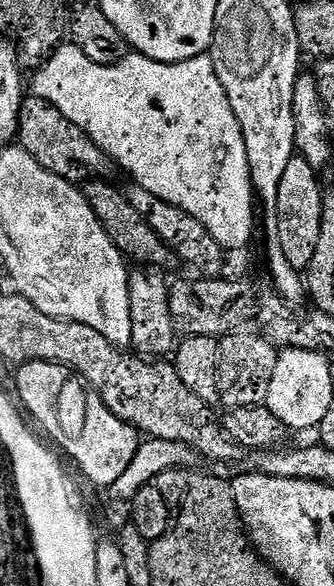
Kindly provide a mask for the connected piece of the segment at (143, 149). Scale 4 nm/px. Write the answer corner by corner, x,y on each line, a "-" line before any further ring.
61,45
31,79
31,94
50,101
62,117
74,121
94,145
108,154
117,168
125,167
132,174
131,182
135,186
196,217
225,252
240,251
251,241
254,192
246,141
242,141
242,129
238,117
234,117
234,109
230,109
222,81
218,81
218,73
214,73
211,54
181,63
159,63
145,55
130,53
117,64
98,65
90,61
82,49

